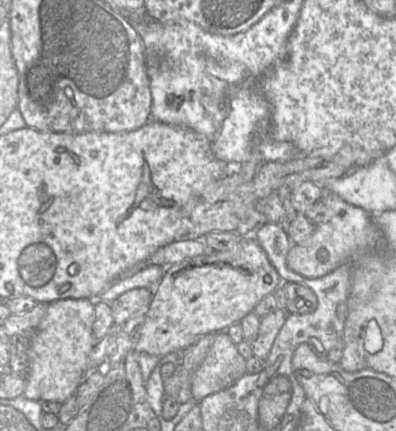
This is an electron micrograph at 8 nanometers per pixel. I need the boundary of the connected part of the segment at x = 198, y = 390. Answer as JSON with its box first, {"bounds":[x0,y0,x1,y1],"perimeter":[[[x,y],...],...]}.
{"bounds":[192,330,246,402],"perimeter":[[[226,330],[218,332],[193,375],[192,397],[200,402],[206,396],[231,386],[246,373],[246,360],[238,352],[237,345],[229,338]]]}

